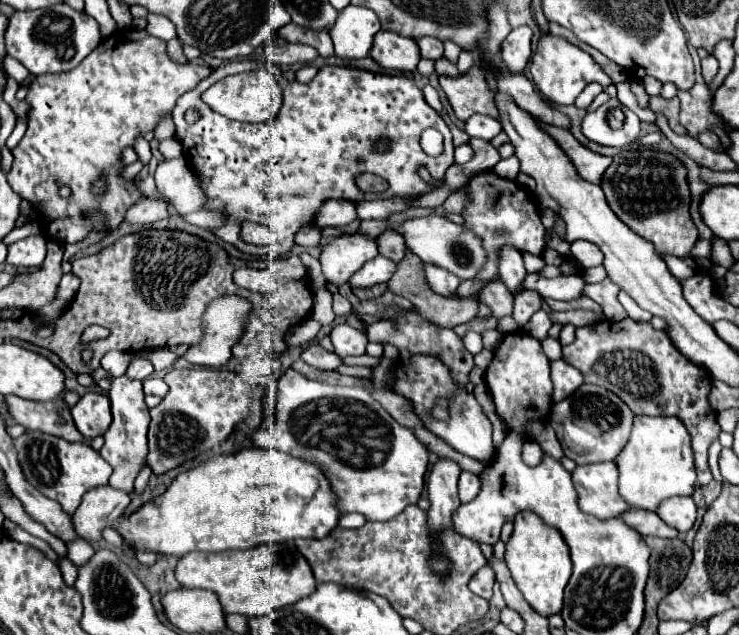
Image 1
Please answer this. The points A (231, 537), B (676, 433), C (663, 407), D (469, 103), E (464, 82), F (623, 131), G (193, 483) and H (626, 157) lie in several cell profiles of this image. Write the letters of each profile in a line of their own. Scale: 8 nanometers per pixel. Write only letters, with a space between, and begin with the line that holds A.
A G
B
C
D E
F
H

